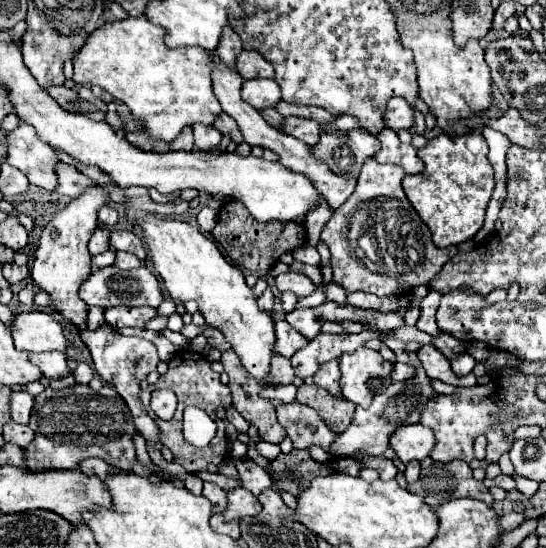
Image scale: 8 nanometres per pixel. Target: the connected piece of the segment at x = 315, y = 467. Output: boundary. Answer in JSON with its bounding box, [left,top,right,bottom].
[271,450,333,496]

